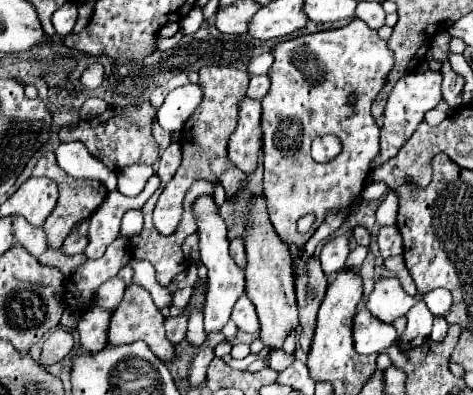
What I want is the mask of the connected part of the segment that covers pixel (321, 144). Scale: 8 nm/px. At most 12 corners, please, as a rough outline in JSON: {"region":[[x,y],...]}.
{"region":[[336,136],[316,137],[311,156],[316,162],[334,159],[341,149]]}

